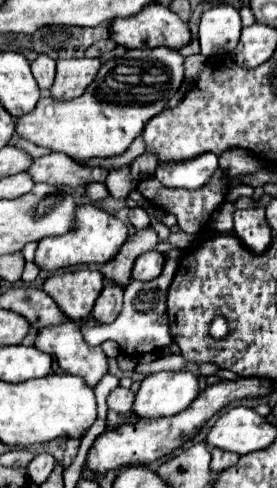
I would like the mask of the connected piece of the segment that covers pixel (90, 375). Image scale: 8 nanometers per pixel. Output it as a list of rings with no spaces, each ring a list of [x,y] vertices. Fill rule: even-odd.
[[[72,322],[40,330],[34,346],[56,358],[62,372],[82,376],[90,386],[96,386],[108,372],[104,350],[100,346],[88,346],[80,336],[80,328]]]

